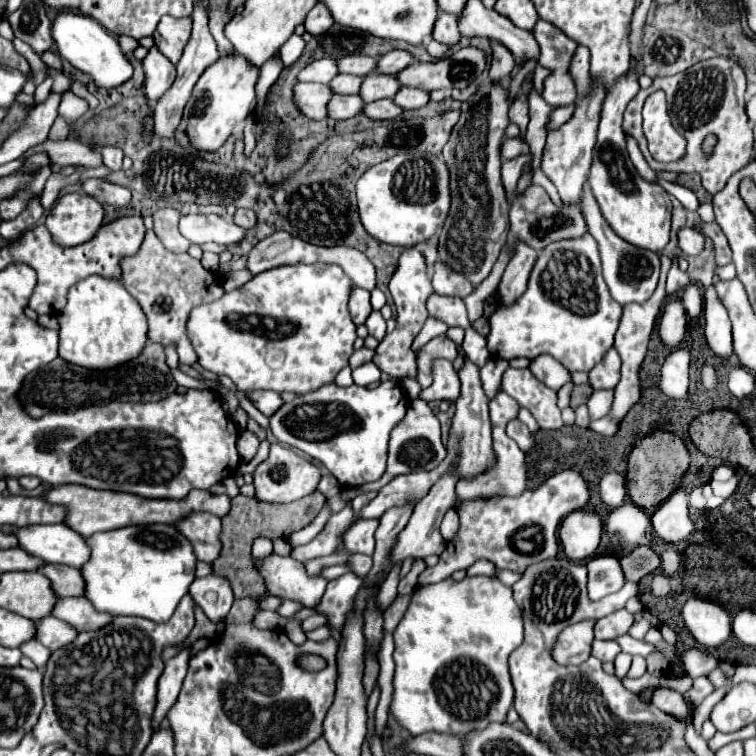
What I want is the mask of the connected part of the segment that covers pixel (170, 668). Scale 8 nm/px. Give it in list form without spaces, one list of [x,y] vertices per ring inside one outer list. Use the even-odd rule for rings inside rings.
[[[182,650],[178,656],[168,660],[158,680],[158,704],[156,704],[154,718],[152,718],[152,730],[160,728],[160,722],[164,720],[168,710],[174,706],[182,680],[186,676],[186,670],[188,670],[188,650]]]

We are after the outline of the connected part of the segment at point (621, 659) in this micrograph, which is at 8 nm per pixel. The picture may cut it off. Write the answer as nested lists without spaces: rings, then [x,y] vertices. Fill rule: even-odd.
[[[618,654],[614,664],[616,664],[616,676],[622,680],[626,676],[626,672],[630,670],[630,662],[632,662],[632,656],[628,654]]]

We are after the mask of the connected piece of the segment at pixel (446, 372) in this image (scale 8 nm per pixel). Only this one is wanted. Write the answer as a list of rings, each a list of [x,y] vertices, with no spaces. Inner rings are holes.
[[[436,360],[432,367],[432,386],[420,392],[420,398],[426,402],[432,400],[456,400],[460,396],[458,372],[448,360]]]

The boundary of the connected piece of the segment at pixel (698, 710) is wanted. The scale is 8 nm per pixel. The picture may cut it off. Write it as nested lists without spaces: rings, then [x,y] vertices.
[[[726,687],[716,688],[712,694],[708,695],[700,705],[692,710],[692,724],[696,728],[696,732],[701,734],[702,725],[709,717],[712,708],[722,700],[728,689]]]

